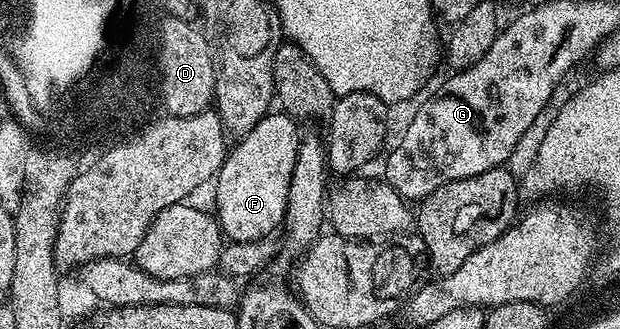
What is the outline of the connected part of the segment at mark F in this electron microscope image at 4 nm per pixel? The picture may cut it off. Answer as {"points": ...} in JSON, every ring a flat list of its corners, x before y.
{"points":[[283,113,265,115,240,143,229,150,224,164,214,176,216,183,216,208,214,214,220,230,231,242,254,242,267,239,275,227,284,222,288,210,290,181,294,161,300,148,301,128,297,120]]}

